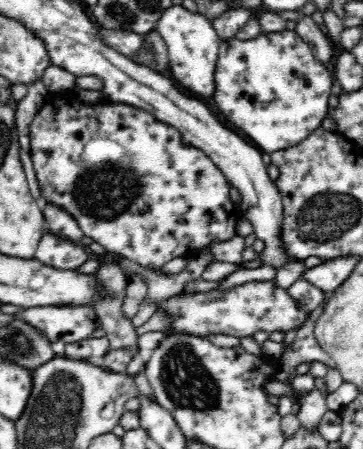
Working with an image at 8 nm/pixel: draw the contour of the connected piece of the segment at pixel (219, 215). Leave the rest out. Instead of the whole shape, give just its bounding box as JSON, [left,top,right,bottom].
[29,97,243,270]

